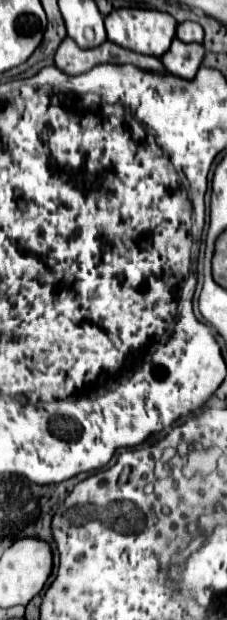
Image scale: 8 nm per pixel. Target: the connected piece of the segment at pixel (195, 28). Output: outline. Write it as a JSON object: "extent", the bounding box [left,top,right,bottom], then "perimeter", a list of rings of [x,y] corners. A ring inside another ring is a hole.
{"extent":[177,22,203,44],"perimeter":[[[183,22],[177,26],[177,38],[185,44],[203,42],[203,28],[197,22]]]}

